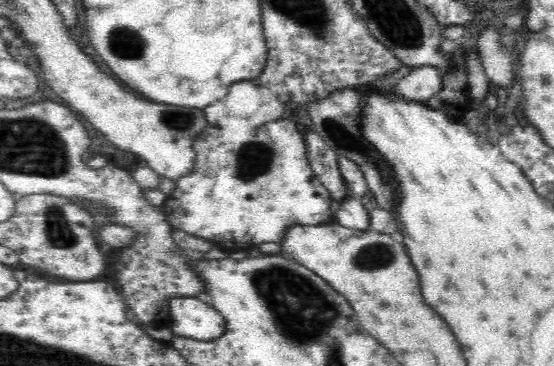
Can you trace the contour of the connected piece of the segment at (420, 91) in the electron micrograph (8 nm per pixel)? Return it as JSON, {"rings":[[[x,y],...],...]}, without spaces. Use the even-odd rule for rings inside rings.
{"rings":[[[413,67],[394,87],[394,95],[405,101],[427,101],[442,88],[442,77],[437,67]]]}

